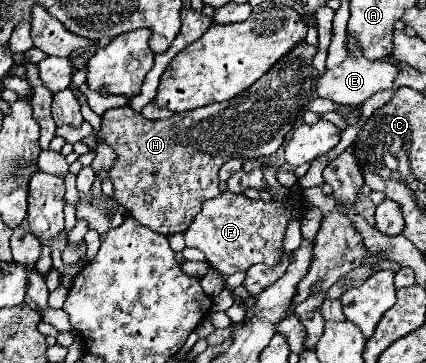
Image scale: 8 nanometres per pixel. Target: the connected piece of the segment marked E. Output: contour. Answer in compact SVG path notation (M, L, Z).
M353 53L349 55L341 65L327 69L315 85L315 93L321 99L329 99L337 105L361 105L365 103L373 93L383 91L383 89L391 89L395 75L399 73L395 61L367 61L361 53Z

